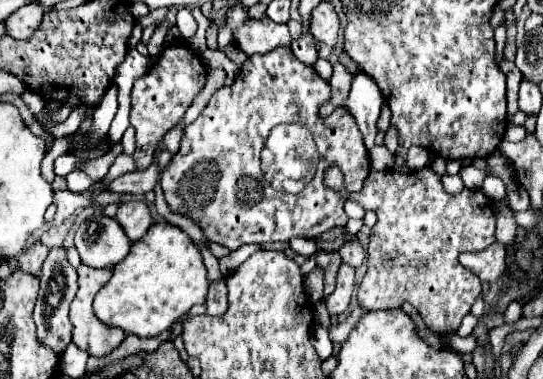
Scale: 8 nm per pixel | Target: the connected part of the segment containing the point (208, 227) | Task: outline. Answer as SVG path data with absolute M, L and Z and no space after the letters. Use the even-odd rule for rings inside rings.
M281 46L279 50L271 50L271 54L253 54L245 60L239 74L235 76L233 86L221 88L213 94L205 110L199 114L195 124L185 128L185 136L181 140L179 152L171 158L167 168L161 172L161 188L165 194L165 202L177 214L191 218L201 226L205 238L209 242L217 242L227 246L229 250L237 250L243 244L267 244L267 242L289 242L291 238L317 238L325 230L347 224L347 214L343 212L345 198L335 194L323 184L323 172L331 164L339 164L345 176L345 186L349 192L359 192L363 182L371 170L369 152L363 144L361 132L357 128L355 118L351 118L345 106L335 108L327 118L319 114L319 108L331 98L329 84L315 72L313 66L307 66L291 54L289 48ZM283 122L297 122L307 126L313 132L315 144L319 148L319 166L317 174L299 194L287 194L273 190L261 174L259 152L273 130L273 126Z

